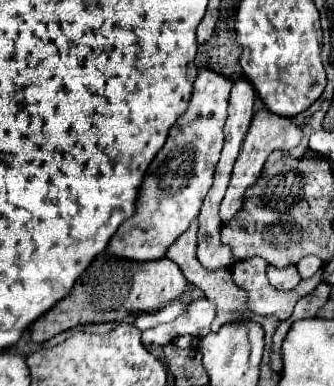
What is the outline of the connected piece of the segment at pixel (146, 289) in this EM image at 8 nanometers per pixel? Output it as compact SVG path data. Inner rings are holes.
M107 251L99 253L91 267L79 277L73 291L69 291L63 301L51 307L41 319L37 319L29 331L35 343L43 343L55 337L61 331L73 329L77 325L87 323L119 323L129 315L139 313L153 313L163 305L179 299L179 295L187 289L187 279L183 277L181 269L167 257L135 263L129 259L119 259Z

